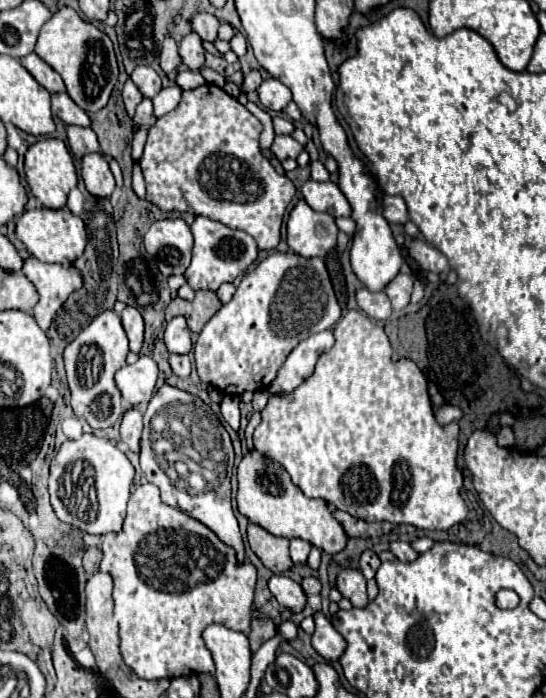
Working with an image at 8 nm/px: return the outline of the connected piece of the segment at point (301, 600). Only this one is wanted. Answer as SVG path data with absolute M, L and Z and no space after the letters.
M272 575L268 579L268 589L280 605L292 612L297 613L305 608L306 595L294 579L290 579L286 575Z

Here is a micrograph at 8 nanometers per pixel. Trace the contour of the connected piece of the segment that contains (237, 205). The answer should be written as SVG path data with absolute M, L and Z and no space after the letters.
M202 85L184 91L180 103L170 113L156 119L148 131L144 155L140 159L146 179L146 199L162 211L190 211L220 221L232 229L242 229L258 241L260 249L276 249L280 243L280 227L296 189L286 175L278 175L270 161L260 153L258 139L262 123L242 107L234 97L216 85Z

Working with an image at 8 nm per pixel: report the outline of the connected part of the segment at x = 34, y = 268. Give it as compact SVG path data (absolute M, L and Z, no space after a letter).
M28 257L24 261L22 273L40 293L40 301L34 307L34 319L44 331L48 331L54 315L64 305L68 295L84 287L84 277L74 265L50 265L38 261L36 257Z

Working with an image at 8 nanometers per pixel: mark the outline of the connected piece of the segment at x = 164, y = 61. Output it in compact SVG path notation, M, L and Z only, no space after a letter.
M166 37L164 49L160 53L160 67L162 67L164 73L172 73L180 65L182 65L182 57L178 55L178 47L176 47L176 43L174 43L172 37Z

